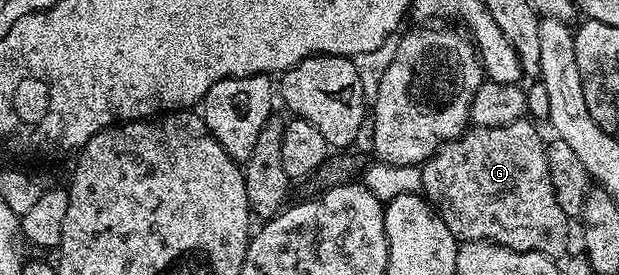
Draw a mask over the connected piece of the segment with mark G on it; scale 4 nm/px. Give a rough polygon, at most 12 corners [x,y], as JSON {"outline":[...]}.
{"outline":[[471,126],[421,165],[460,242],[563,258],[545,140]]}

